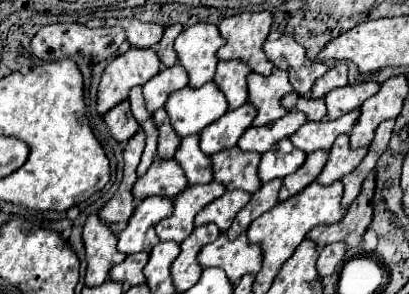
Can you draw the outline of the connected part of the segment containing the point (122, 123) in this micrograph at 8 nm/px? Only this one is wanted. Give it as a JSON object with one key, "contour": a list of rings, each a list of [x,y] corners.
{"contour":[[[129,101],[119,103],[117,107],[113,107],[103,117],[105,117],[105,123],[107,123],[111,135],[117,141],[121,141],[121,143],[127,141],[127,139],[131,139],[139,131],[139,123],[137,123],[137,119],[131,113],[131,103]]]}

